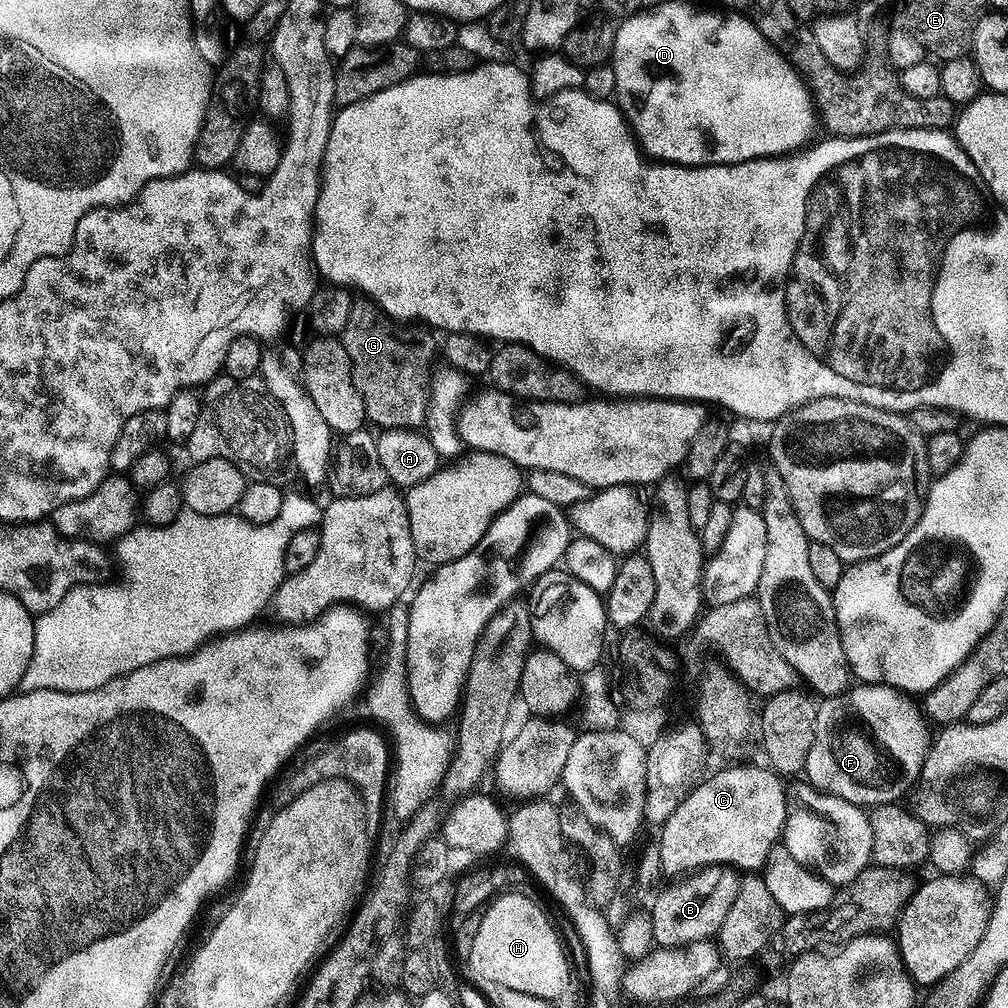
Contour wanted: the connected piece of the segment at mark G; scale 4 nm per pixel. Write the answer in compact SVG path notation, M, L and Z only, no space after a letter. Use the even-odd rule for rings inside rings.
M353 299L350 322L346 322L342 339L346 354L350 354L354 386L358 394L362 394L362 406L369 425L377 424L377 429L380 430L420 430L425 427L428 408L432 402L432 367L436 364L436 356L438 360L438 340L431 335L435 336L431 331L392 319L373 300Z

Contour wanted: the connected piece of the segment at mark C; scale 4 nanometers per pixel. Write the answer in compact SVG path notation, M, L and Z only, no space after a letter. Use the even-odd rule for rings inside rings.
M763 767L713 771L659 826L658 847L665 877L680 878L716 865L745 868L748 874L763 869L772 849L781 843L790 807L790 796L784 793L785 781L771 767Z

